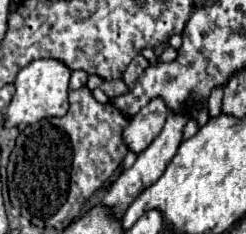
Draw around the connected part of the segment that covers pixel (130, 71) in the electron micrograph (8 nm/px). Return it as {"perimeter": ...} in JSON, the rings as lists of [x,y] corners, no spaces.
{"perimeter":[[[138,55],[138,57],[134,57],[134,61],[130,61],[130,65],[126,67],[126,71],[124,71],[124,81],[126,81],[126,85],[132,89],[132,85],[136,83],[136,79],[138,79],[138,75],[148,67],[150,63],[142,57],[142,55]]]}

